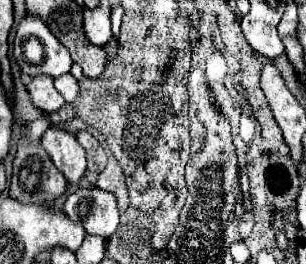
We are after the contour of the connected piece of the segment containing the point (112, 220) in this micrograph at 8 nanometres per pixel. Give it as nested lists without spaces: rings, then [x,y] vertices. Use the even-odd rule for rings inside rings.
[[[97,186],[79,188],[71,196],[67,196],[63,210],[71,220],[79,222],[87,234],[95,234],[105,240],[109,240],[119,228],[119,210],[115,196]]]

